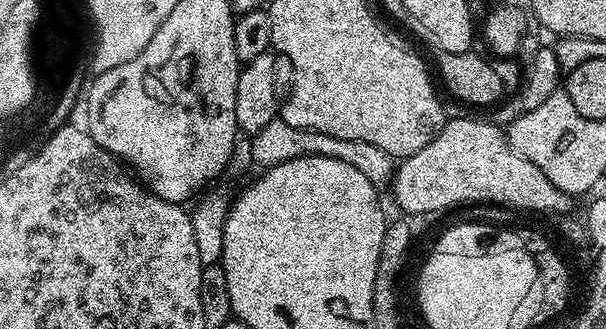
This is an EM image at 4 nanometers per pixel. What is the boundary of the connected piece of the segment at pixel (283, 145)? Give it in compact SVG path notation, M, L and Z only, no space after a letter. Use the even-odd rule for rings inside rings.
M279 117L270 121L266 129L251 136L250 143L252 143L252 159L260 169L280 165L282 161L290 161L303 155L325 155L338 161L346 161L346 165L354 165L358 173L366 173L366 181L370 181L370 185L374 185L377 189L387 188L394 174L393 156L388 155L386 149L378 149L378 145L370 145L370 141L350 141L342 137L330 137L326 133L298 129L294 125L286 125L286 121Z

